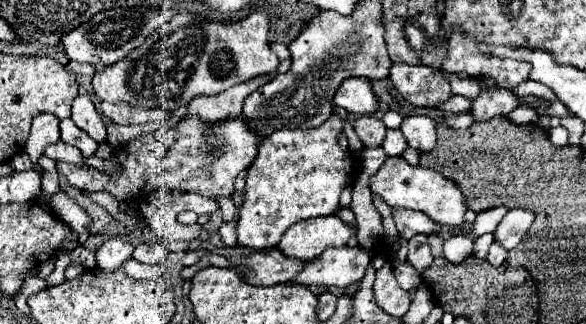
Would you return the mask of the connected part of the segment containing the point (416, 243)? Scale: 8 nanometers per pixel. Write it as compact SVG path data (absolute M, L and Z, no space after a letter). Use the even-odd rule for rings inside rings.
M423 233L421 239L409 239L409 263L415 267L417 275L419 275L419 285L423 285L423 273L427 271L427 267L431 267L433 255L427 243L427 235Z

